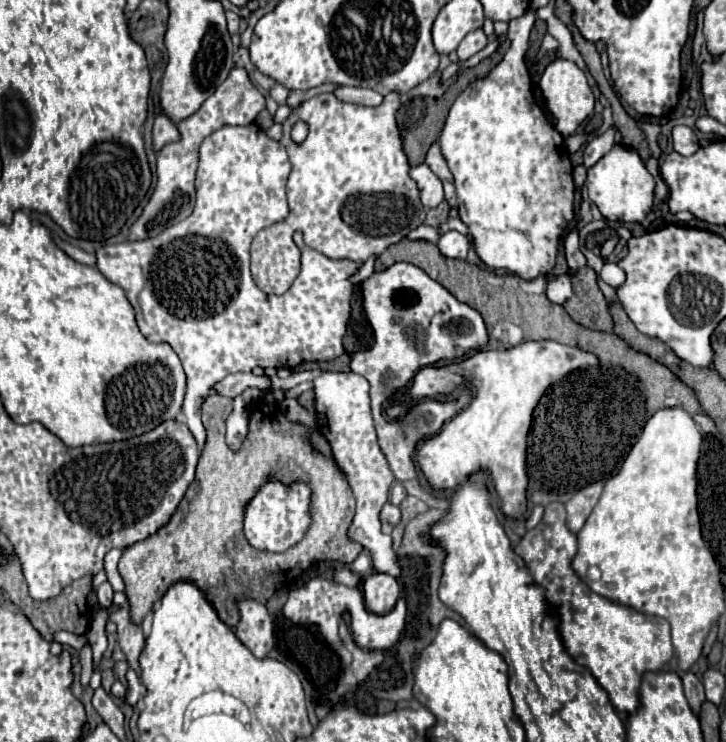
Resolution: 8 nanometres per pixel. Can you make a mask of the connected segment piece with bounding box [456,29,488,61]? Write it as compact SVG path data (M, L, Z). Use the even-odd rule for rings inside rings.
M482 29L470 31L470 33L462 39L462 43L458 45L456 53L458 53L460 61L466 61L466 59L468 59L468 57L472 57L474 53L478 53L486 43L488 43L488 39L486 39L486 35L484 35L484 31L482 31Z

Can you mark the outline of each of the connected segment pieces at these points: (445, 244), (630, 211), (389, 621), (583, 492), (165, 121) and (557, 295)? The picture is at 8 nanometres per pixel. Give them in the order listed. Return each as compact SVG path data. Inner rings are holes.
M448 231L438 241L440 251L452 259L466 259L470 249L470 239L458 231Z
M614 145L594 167L588 169L586 189L600 213L610 221L644 221L654 208L655 182L640 153L632 147Z
M354 593L354 601L350 601L350 615L354 641L362 649L392 649L400 641L406 625L406 601L399 598L390 613L376 615L366 611L362 593Z
M594 481L594 485L586 485L586 489L580 489L564 507L568 513L568 527L572 533L578 533L584 521L588 519L590 511L600 499L602 493L602 481Z
M158 113L156 121L154 121L154 149L160 151L166 143L178 141L178 129L176 125L166 117L166 113Z
M564 273L564 275L556 275L552 281L548 281L548 285L546 285L546 293L548 293L548 299L550 299L552 303L562 305L562 303L572 295L572 287L570 287L568 273Z

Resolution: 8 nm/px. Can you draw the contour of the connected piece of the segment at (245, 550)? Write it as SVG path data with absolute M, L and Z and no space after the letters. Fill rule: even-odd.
M210 393L206 397L206 401L202 403L202 423L206 425L206 445L202 445L202 449L200 449L200 461L196 467L194 481L190 483L188 491L184 493L182 501L178 503L178 509L170 517L170 521L162 529L158 529L158 533L152 533L150 537L126 547L126 551L120 559L120 575L126 583L126 595L128 595L130 613L132 613L134 623L142 623L144 615L152 609L154 601L158 601L172 583L188 579L206 591L206 595L208 595L210 603L216 607L220 619L230 629L234 629L238 625L238 601L242 601L242 597L250 597L254 601L266 603L274 591L290 585L312 563L334 561L340 565L350 565L362 553L362 545L358 545L346 537L346 529L354 517L352 489L350 489L344 473L338 469L338 465L332 459L326 459L320 451L312 449L312 445L310 445L312 427L302 425L302 423L290 423L288 419L278 421L278 415L280 415L278 407L274 407L272 403L266 403L266 401L258 401L250 409L248 435L246 435L242 447L238 451L232 451L224 439L224 427L226 427L226 419L230 413L232 413L230 397L222 397L216 393ZM270 475L274 475L282 483L292 483L294 479L300 477L312 489L312 525L310 525L306 537L282 555L254 549L242 533L244 503L246 503L246 499L250 499L256 493L256 489Z

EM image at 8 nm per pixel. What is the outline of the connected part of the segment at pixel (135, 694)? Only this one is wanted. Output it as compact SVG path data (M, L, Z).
M132 669L126 673L126 679L128 679L128 697L126 697L126 703L134 707L146 695L146 687L142 685L140 677Z

